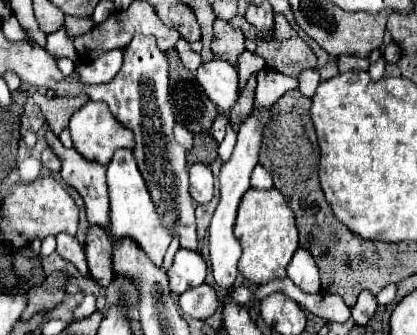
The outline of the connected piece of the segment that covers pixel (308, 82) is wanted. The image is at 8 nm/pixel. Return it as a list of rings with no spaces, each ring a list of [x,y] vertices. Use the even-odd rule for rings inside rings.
[[[303,69],[299,75],[299,91],[305,95],[305,97],[313,97],[317,87],[319,87],[319,73],[317,69]]]

